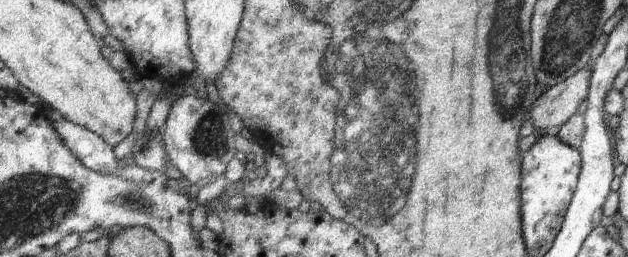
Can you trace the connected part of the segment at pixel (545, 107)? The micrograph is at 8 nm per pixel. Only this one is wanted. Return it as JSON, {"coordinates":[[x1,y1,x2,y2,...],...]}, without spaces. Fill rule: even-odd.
{"coordinates":[[583,67,571,74,566,81,540,93,531,110,531,122,535,129,561,126,577,113,577,106,586,100,589,92,590,68]]}

